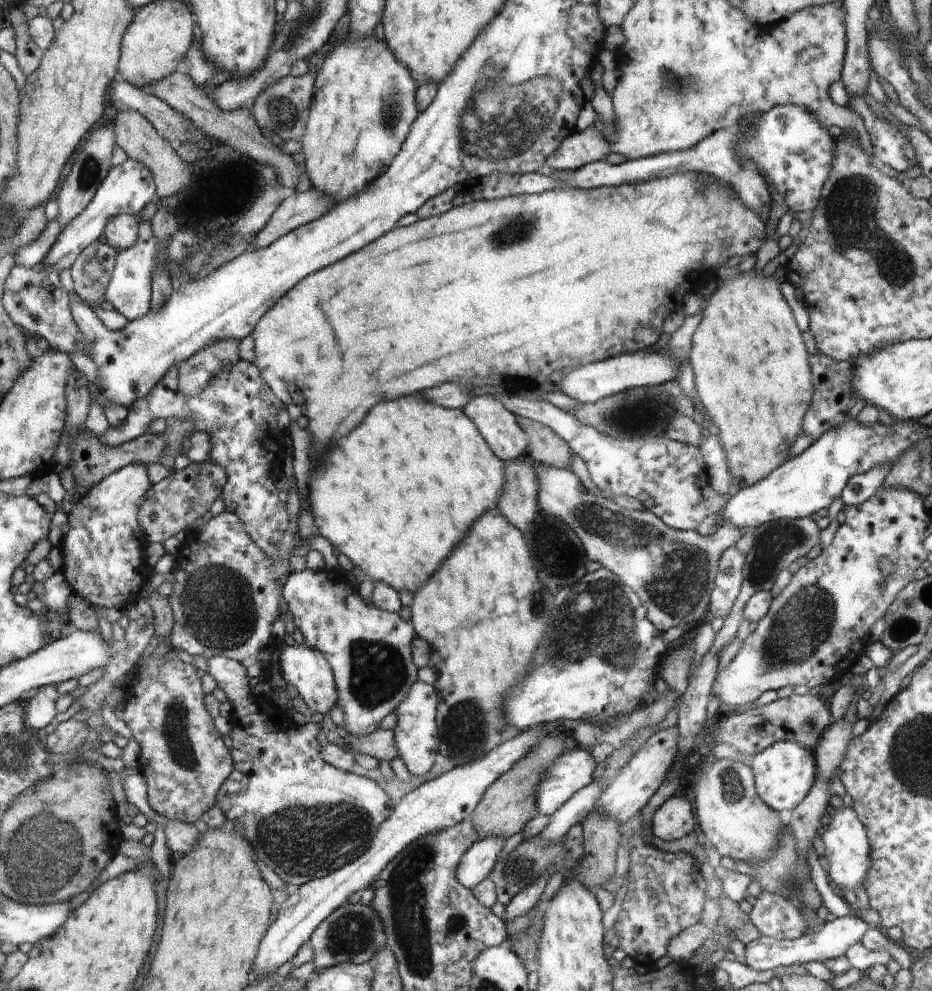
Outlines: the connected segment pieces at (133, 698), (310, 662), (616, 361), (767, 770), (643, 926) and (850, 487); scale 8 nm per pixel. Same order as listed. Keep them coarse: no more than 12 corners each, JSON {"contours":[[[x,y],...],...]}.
{"contours":[[[195,665],[125,687],[150,806],[198,822],[236,770]],[[285,645],[280,672],[312,714],[331,714],[339,689],[327,657]],[[666,350],[582,365],[560,392],[581,403],[675,380]],[[794,742],[752,757],[760,800],[788,815],[810,794],[818,761]],[[619,824],[630,884],[613,928],[630,965],[667,955],[700,922],[706,882],[692,854],[642,844]],[[890,462],[855,474],[840,493],[844,506],[874,496],[891,469]]]}

